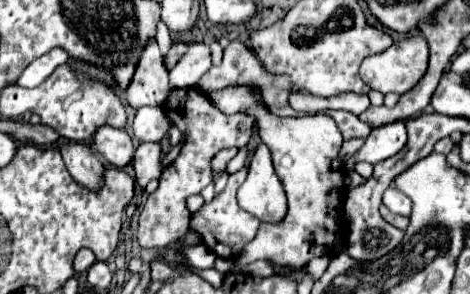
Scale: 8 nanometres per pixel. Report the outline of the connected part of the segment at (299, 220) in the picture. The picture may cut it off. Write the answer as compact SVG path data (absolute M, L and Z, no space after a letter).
M226 86L212 92L212 104L222 114L246 112L256 120L258 134L262 142L274 154L274 168L284 184L288 198L288 212L282 222L268 224L262 222L256 238L246 244L242 254L234 260L238 266L264 258L272 264L282 264L286 268L302 268L314 256L324 252L334 252L342 230L338 226L340 206L344 200L342 176L344 170L338 162L338 150L342 146L342 134L336 122L326 114L308 114L302 118L278 118L270 114L256 98L250 86Z

